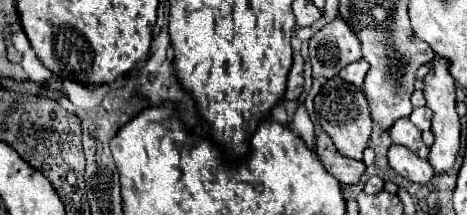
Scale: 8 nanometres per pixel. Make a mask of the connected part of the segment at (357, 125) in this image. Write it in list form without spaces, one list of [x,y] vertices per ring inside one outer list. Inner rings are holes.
[[[333,77],[321,87],[319,95],[315,97],[315,113],[321,129],[333,139],[341,155],[361,161],[373,125],[363,91],[359,87],[353,87],[351,83],[345,83],[341,77]]]

